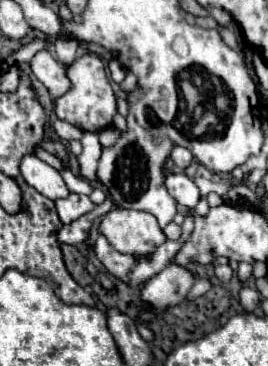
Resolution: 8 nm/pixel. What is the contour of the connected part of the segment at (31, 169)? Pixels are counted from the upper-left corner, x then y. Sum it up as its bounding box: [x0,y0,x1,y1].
[20,156,70,200]

